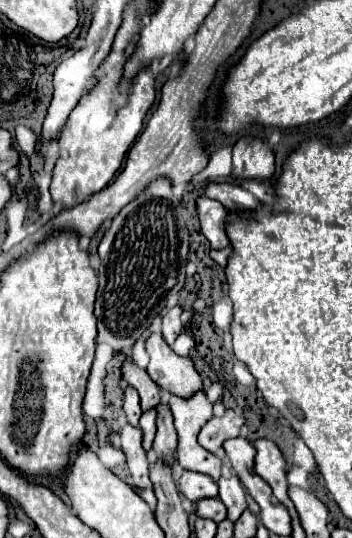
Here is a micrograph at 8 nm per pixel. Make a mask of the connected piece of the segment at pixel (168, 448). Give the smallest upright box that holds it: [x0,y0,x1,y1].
[154,401,176,465]

